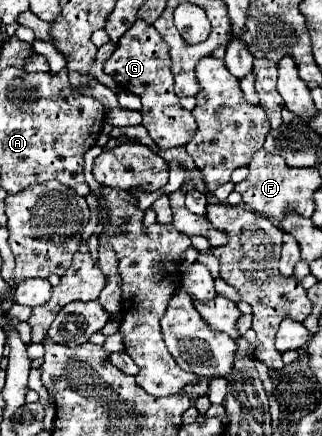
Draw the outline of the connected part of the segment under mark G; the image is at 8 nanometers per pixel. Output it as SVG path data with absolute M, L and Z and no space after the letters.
M136 21L118 41L116 51L104 63L104 73L110 75L124 91L134 93L142 101L142 125L160 149L186 145L196 133L196 121L190 111L182 109L179 97L174 93L174 77L170 71L170 47L156 33L156 29L144 21Z

